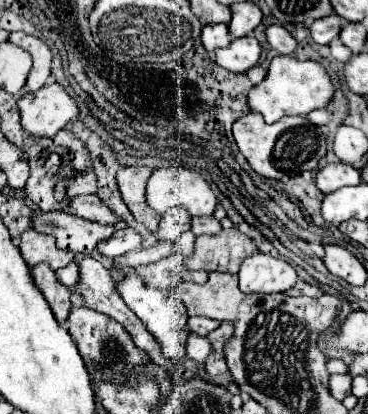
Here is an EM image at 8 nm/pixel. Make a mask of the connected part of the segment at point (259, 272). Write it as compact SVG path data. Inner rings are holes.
M255 253L241 263L239 289L243 293L283 293L297 283L295 269L271 255Z

